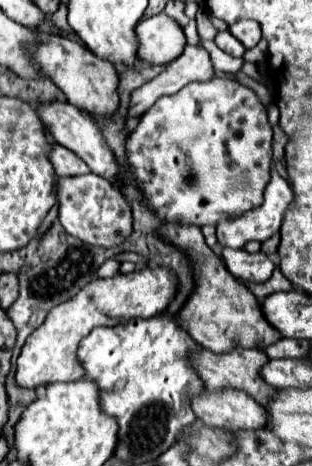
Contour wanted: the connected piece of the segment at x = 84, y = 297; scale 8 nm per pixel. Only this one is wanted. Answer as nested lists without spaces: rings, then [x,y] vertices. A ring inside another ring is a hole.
[[[144,268],[144,270],[130,272],[130,274],[116,274],[112,278],[92,280],[74,298],[54,306],[48,312],[42,326],[36,328],[28,336],[24,348],[18,356],[18,362],[16,362],[16,384],[20,388],[38,388],[42,384],[52,384],[52,382],[80,380],[82,378],[82,368],[80,368],[80,362],[76,358],[76,350],[78,350],[78,344],[80,344],[82,338],[86,338],[98,326],[118,326],[118,324],[126,324],[134,318],[152,318],[170,304],[174,294],[176,294],[176,276],[168,268]]]

